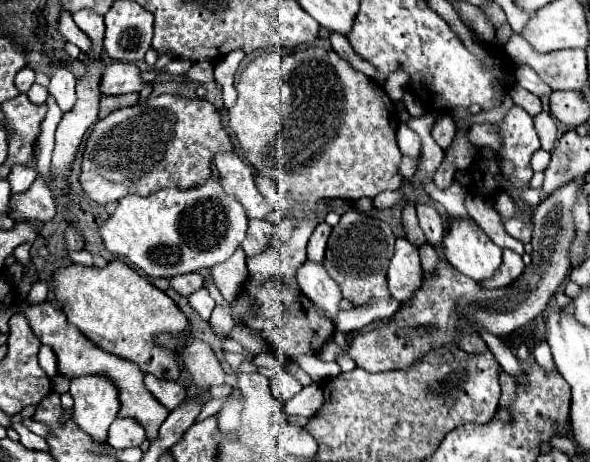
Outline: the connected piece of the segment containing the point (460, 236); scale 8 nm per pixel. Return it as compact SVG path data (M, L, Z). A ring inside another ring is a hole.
M449 217L449 229L443 237L443 255L457 271L475 281L491 277L501 265L501 247L469 219Z

